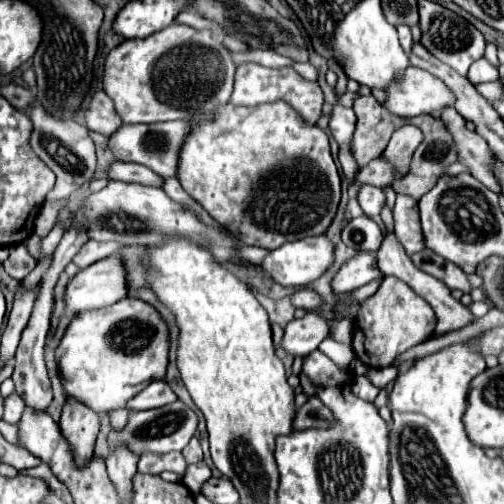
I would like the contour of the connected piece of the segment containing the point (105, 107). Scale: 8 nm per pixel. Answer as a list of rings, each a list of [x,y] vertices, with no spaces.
[[[98,90],[88,106],[86,106],[86,114],[84,114],[84,120],[86,120],[86,128],[88,130],[94,130],[94,132],[100,132],[104,136],[110,136],[112,132],[118,130],[118,126],[122,124],[118,120],[118,114],[114,112],[114,104],[112,100],[102,92]]]

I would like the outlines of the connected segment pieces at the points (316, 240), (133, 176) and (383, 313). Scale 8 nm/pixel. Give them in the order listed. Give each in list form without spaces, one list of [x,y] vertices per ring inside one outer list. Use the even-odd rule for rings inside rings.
[[[312,236],[294,240],[272,250],[262,268],[276,284],[306,286],[320,278],[322,272],[334,262],[334,246],[326,236]]]
[[[112,162],[106,170],[108,180],[122,180],[122,182],[136,182],[144,186],[162,186],[162,178],[154,174],[150,168],[142,164],[128,164],[128,162]]]
[[[384,278],[374,296],[370,296],[356,318],[352,348],[356,356],[370,368],[386,368],[412,346],[430,338],[436,326],[436,314],[406,282],[398,278]]]

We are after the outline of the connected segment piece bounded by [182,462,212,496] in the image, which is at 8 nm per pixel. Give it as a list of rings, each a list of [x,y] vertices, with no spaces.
[[[198,462],[198,464],[188,466],[188,470],[186,470],[182,482],[184,482],[184,486],[190,488],[190,492],[192,492],[194,496],[198,496],[202,482],[206,482],[210,476],[212,476],[210,468],[208,468],[204,462]]]

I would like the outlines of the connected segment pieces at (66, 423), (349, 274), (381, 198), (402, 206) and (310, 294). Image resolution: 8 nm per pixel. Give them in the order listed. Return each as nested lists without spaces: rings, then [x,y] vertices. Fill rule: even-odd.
[[[66,402],[60,418],[60,430],[70,448],[74,450],[72,456],[78,464],[90,462],[90,456],[94,454],[94,442],[100,428],[100,418],[96,412],[90,412],[84,404],[78,402]]]
[[[358,252],[354,258],[342,264],[342,268],[332,280],[332,288],[334,288],[334,294],[340,296],[380,278],[382,278],[382,272],[376,264],[376,256],[370,252]]]
[[[362,186],[358,192],[358,202],[364,210],[366,216],[380,216],[382,208],[386,204],[386,194],[384,188],[376,188],[376,186]]]
[[[398,194],[394,206],[394,222],[396,222],[396,238],[404,246],[409,257],[426,248],[418,220],[418,202],[414,198]]]
[[[300,288],[294,294],[290,294],[290,302],[294,308],[304,308],[304,310],[318,310],[318,306],[322,304],[320,296],[310,288]]]

